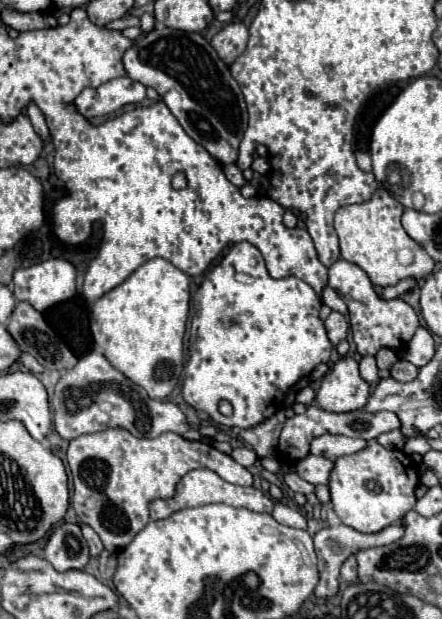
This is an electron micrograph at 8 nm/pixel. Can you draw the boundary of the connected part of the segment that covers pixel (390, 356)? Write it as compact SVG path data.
M382 348L382 350L378 350L376 352L376 366L380 368L380 370L390 370L392 368L392 364L400 358L400 354L398 354L398 350L392 350L392 348Z

